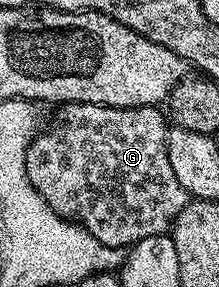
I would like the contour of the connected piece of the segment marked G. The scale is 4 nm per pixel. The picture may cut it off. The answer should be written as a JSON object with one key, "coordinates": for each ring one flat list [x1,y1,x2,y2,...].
{"coordinates":[[66,103,55,108,56,116,52,119,52,124,48,128,41,130,32,138,32,144,26,149,24,154,24,165,26,167,26,177,30,185,46,201,54,213,61,215,63,219,70,219,73,223,79,223,94,236,102,245,111,247,131,248,133,243,142,241,146,237,165,234,171,228,173,221,182,213,182,209,188,202,190,196,182,185,178,185,178,177,174,177,174,169,170,169,170,157,166,153,166,115,159,106,154,107,103,107,93,103]]}

